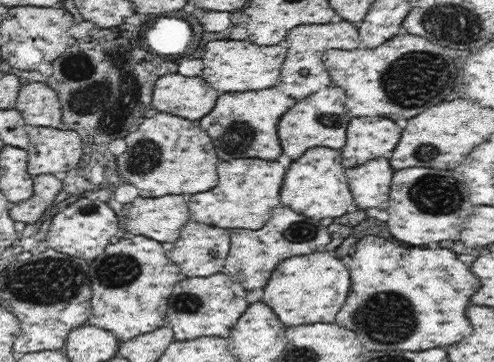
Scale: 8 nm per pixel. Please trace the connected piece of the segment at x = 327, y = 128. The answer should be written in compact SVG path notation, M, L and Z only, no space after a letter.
M332 85L316 91L313 95L302 99L300 103L296 103L290 111L286 111L286 115L282 115L280 123L278 123L278 137L280 137L280 145L284 149L284 153L290 159L300 159L304 155L304 151L312 149L312 147L330 147L330 149L342 149L346 143L346 127L350 123L349 115L346 115L344 109L345 91L342 87Z

